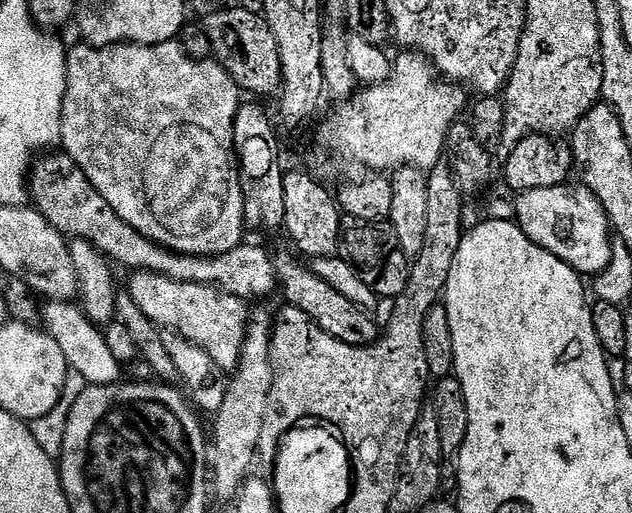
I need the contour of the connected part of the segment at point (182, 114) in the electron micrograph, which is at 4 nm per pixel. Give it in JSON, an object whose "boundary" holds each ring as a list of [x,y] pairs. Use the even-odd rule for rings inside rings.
{"boundary":[[[179,39],[167,40],[161,44],[130,44],[121,42],[119,44],[107,44],[104,48],[95,47],[87,42],[80,42],[77,48],[69,47],[68,54],[68,73],[66,74],[66,94],[62,102],[62,122],[60,123],[60,138],[59,143],[64,144],[63,151],[71,160],[76,163],[82,170],[82,174],[86,174],[86,178],[94,186],[94,190],[98,190],[98,194],[102,198],[106,198],[106,202],[110,202],[110,206],[114,210],[114,214],[118,214],[118,218],[122,218],[122,222],[126,222],[130,226],[134,226],[134,230],[138,230],[138,234],[142,234],[146,238],[150,238],[155,244],[161,244],[163,248],[170,248],[173,252],[181,252],[182,254],[190,254],[191,256],[217,256],[223,252],[229,252],[235,248],[239,248],[242,243],[240,235],[246,232],[246,221],[244,218],[244,191],[240,185],[241,165],[238,163],[238,152],[236,156],[236,131],[238,125],[236,123],[236,112],[242,106],[242,90],[234,82],[234,78],[230,78],[230,74],[226,74],[226,70],[220,64],[217,64],[215,59],[207,58],[208,60],[195,60],[186,49],[180,45]]]}

